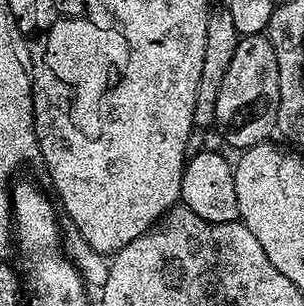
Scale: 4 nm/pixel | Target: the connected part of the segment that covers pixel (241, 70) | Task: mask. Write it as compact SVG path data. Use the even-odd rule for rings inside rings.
M265 33L243 34L236 44L232 64L224 75L224 84L220 84L220 96L216 96L216 116L214 126L222 133L222 138L230 146L245 148L265 142L275 133L278 124L278 105L280 104L280 72L276 64L276 52Z

